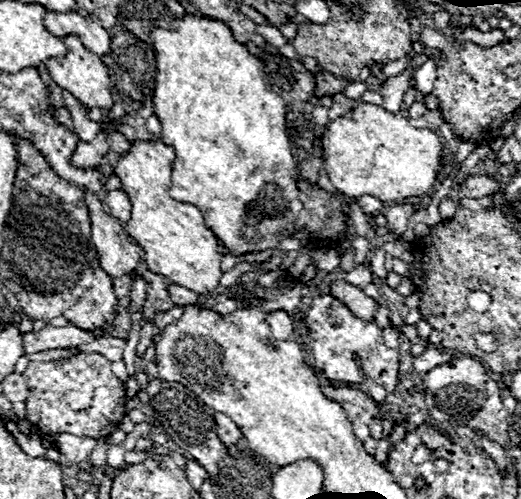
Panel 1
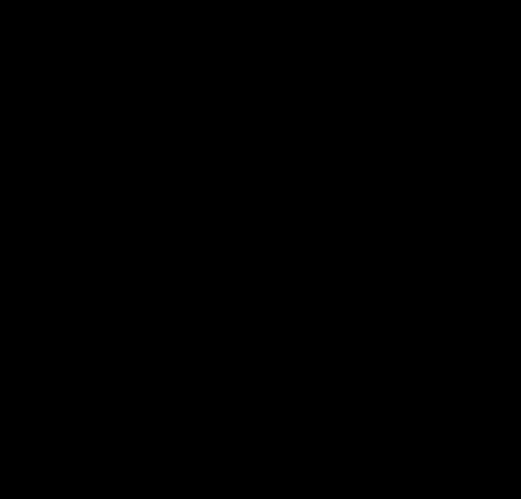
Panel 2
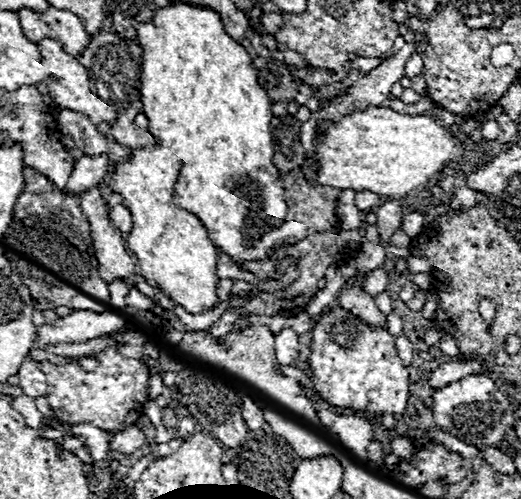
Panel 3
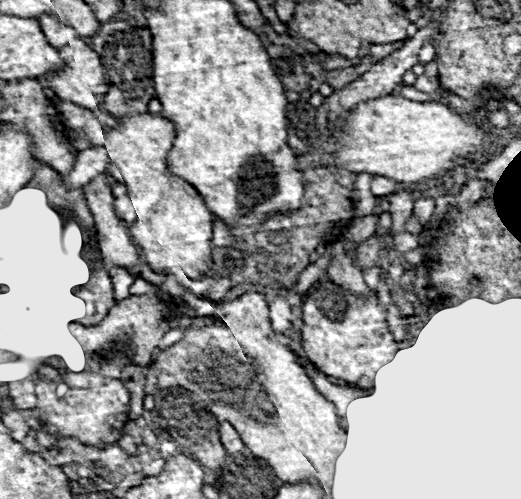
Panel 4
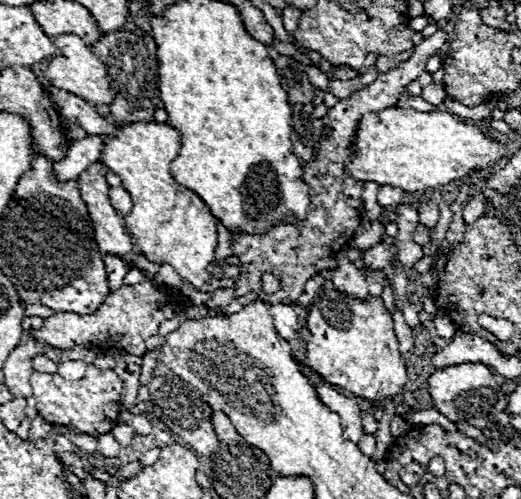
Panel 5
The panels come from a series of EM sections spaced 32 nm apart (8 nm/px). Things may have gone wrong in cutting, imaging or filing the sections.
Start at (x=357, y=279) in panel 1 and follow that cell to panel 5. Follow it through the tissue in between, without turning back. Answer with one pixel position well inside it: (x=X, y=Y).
(x=379, y=258)

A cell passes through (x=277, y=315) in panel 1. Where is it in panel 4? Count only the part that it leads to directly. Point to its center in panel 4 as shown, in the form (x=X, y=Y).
(x=282, y=314)

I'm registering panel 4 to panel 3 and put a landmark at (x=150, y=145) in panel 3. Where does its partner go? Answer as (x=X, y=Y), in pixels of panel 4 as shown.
(x=142, y=118)

